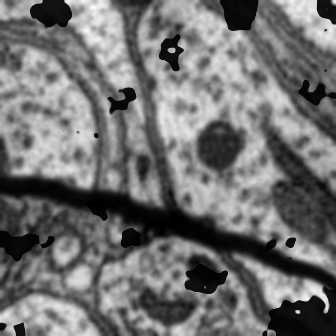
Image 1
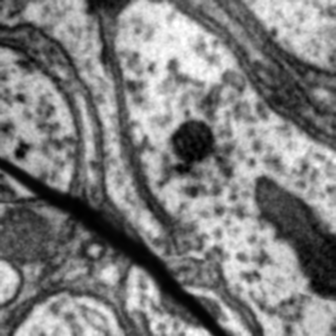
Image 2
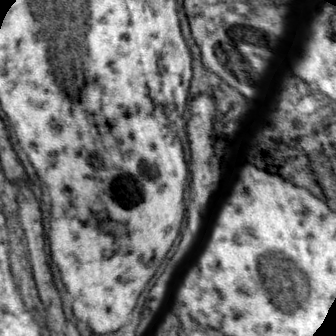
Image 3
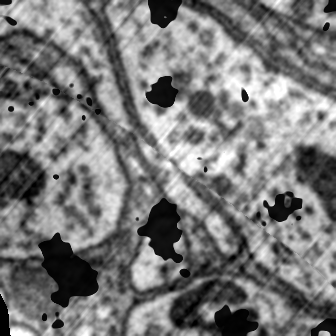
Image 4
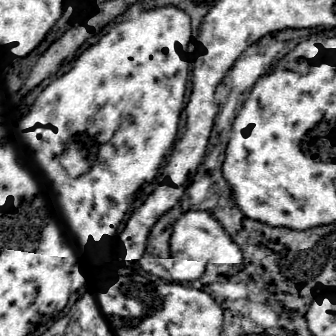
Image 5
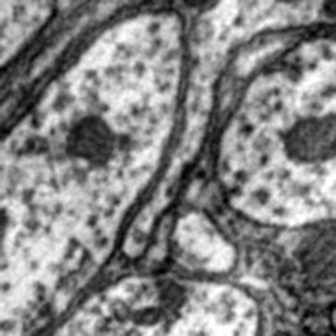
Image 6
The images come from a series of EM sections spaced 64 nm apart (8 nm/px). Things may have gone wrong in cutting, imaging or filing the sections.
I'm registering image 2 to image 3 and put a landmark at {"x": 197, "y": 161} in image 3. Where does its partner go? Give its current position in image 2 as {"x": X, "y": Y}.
{"x": 139, "y": 206}

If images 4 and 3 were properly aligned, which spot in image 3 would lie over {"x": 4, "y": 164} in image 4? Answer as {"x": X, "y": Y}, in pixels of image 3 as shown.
{"x": 282, "y": 290}

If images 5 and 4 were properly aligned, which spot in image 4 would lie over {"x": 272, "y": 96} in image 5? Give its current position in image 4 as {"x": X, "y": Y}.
{"x": 69, "y": 121}

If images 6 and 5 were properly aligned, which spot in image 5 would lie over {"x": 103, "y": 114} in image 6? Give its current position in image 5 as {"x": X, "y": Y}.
{"x": 97, "y": 122}

